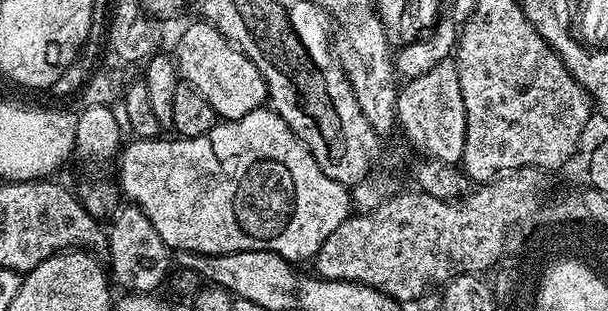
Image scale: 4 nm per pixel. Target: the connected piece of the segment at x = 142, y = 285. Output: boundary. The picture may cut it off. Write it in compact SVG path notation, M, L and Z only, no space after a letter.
M135 204L125 205L113 217L114 224L108 230L106 246L110 252L110 274L124 290L135 293L153 293L172 266L170 248L158 235L144 210Z

